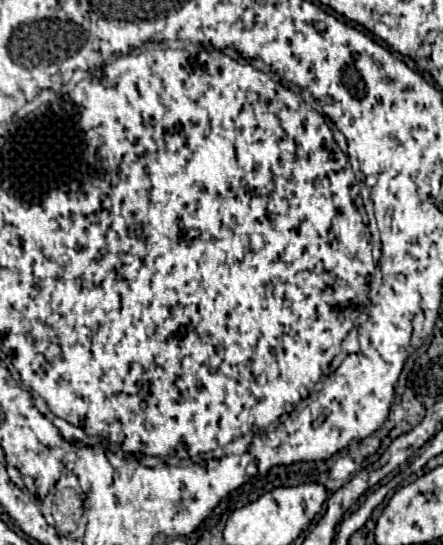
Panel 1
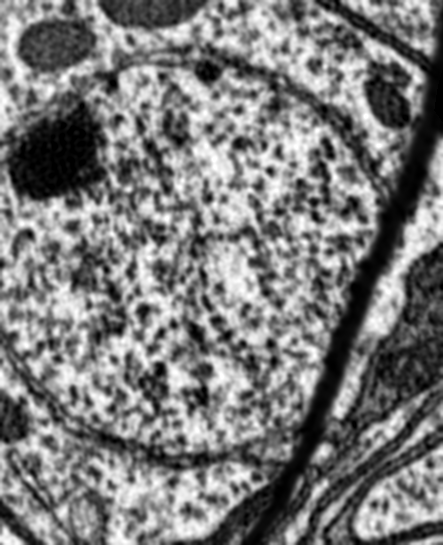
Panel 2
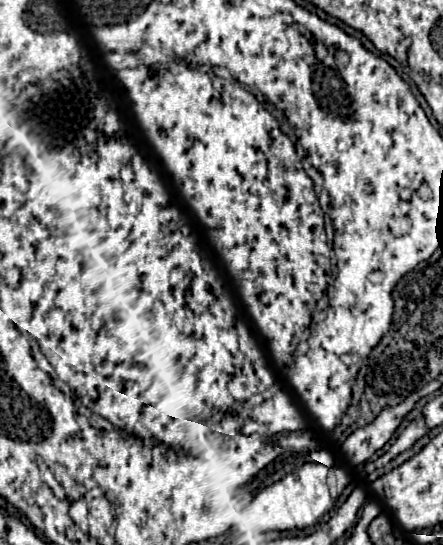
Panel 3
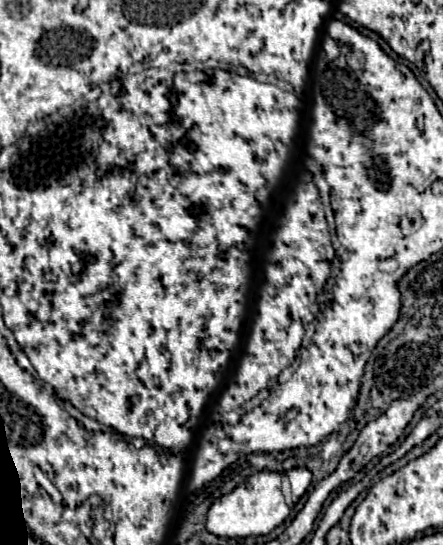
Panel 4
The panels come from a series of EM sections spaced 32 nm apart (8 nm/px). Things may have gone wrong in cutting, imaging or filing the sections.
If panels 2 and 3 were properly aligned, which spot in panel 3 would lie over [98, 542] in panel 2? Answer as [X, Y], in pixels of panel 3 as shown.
[110, 540]

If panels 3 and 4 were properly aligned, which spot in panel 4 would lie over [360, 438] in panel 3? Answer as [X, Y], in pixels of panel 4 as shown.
[374, 432]

